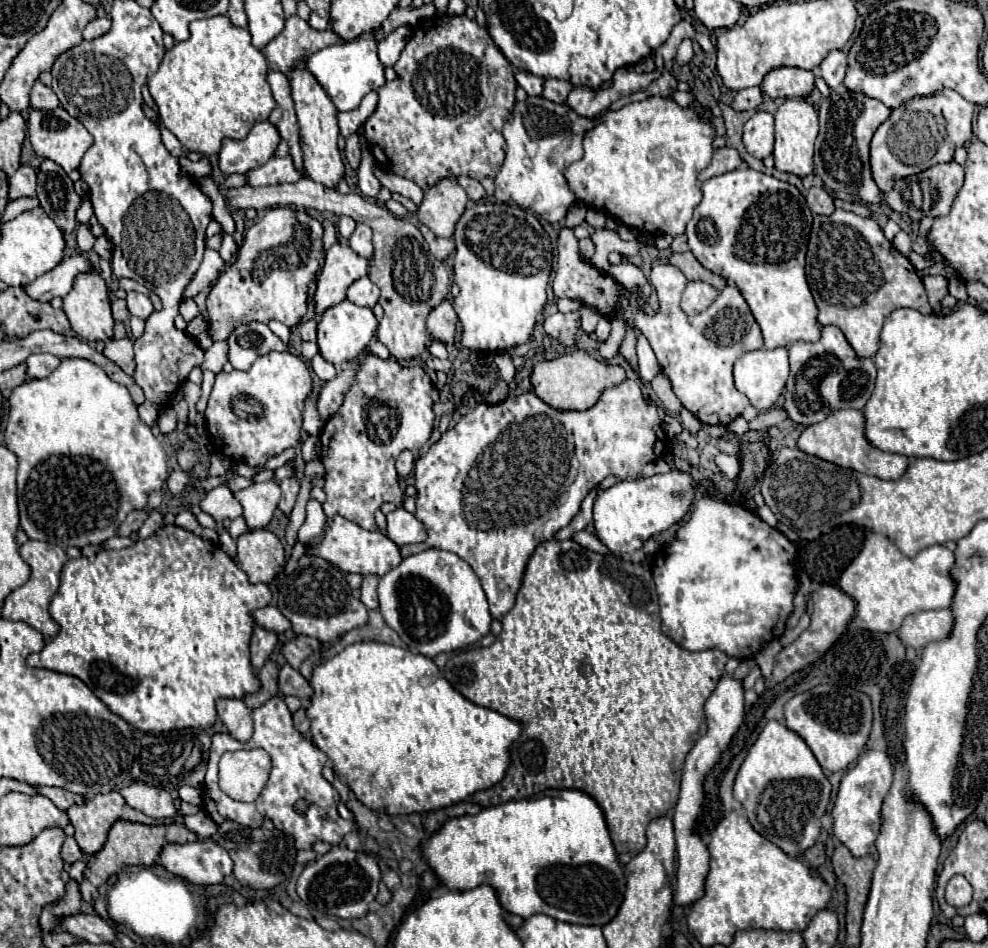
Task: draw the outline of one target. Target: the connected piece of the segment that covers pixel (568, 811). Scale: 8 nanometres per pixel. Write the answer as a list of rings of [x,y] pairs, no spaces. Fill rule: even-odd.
[[[555,789],[551,795],[537,799],[509,801],[481,809],[477,815],[447,819],[437,833],[423,841],[419,851],[437,881],[447,889],[471,891],[479,885],[489,885],[495,889],[501,907],[523,919],[543,913],[567,923],[603,927],[615,917],[623,901],[625,877],[617,863],[605,817],[587,793],[575,789]]]

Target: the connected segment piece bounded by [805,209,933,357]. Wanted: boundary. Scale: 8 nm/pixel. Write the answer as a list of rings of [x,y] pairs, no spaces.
[[[835,209],[827,217],[815,217],[811,235],[809,235],[809,247],[807,247],[807,265],[805,265],[805,275],[807,283],[811,289],[811,295],[817,303],[819,309],[819,323],[821,325],[837,325],[855,353],[859,357],[875,357],[879,351],[879,339],[881,339],[881,329],[891,315],[891,311],[909,307],[915,309],[923,315],[931,315],[931,305],[927,303],[927,293],[923,287],[923,281],[917,277],[915,267],[909,263],[905,255],[901,255],[891,241],[885,239],[881,227],[877,225],[875,219],[871,217],[861,217],[843,209]]]

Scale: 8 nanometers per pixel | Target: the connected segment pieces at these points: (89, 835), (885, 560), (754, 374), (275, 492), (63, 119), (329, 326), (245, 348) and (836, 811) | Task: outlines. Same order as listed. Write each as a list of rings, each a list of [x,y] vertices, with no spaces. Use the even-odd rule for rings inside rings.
[[[111,791],[111,793],[107,793],[107,795],[95,795],[93,799],[87,799],[87,801],[81,803],[81,805],[69,807],[69,809],[67,809],[67,817],[69,817],[71,825],[75,827],[75,841],[77,841],[77,845],[81,847],[81,851],[87,853],[87,855],[93,855],[93,853],[97,853],[97,851],[103,847],[103,843],[105,843],[105,839],[107,839],[107,831],[109,831],[109,827],[111,827],[117,819],[129,819],[129,821],[139,821],[139,823],[145,823],[147,825],[169,823],[183,824],[183,817],[185,815],[193,815],[193,813],[197,813],[199,809],[201,809],[201,807],[197,807],[197,805],[181,801],[181,811],[179,815],[164,820],[151,819],[151,817],[147,817],[147,815],[143,815],[143,813],[131,809],[131,807],[125,803],[125,799],[121,797],[119,791]]]
[[[869,533],[861,553],[841,573],[839,589],[855,601],[853,621],[857,627],[865,631],[895,633],[907,615],[925,609],[945,609],[951,605],[955,583],[949,577],[949,569],[953,561],[953,553],[943,545],[927,547],[909,559],[883,535]]]
[[[777,347],[777,349],[757,349],[757,351],[749,351],[743,353],[737,361],[735,361],[735,387],[749,397],[751,405],[759,411],[767,411],[773,407],[773,403],[779,399],[779,395],[783,393],[785,381],[789,377],[789,351],[785,347]]]
[[[273,481],[253,483],[251,487],[247,487],[243,491],[237,491],[235,497],[243,505],[245,523],[253,521],[257,525],[251,525],[251,527],[263,529],[271,521],[271,517],[273,517],[273,513],[277,509],[277,503],[279,503],[279,497],[281,497],[281,489]]]
[[[57,107],[53,111],[31,109],[27,129],[29,129],[29,141],[33,145],[33,151],[43,159],[51,159],[51,161],[59,163],[67,173],[79,167],[83,155],[93,145],[89,131],[75,117],[67,115],[67,111],[63,107]]]
[[[341,301],[333,307],[329,307],[321,319],[317,319],[317,345],[319,345],[319,353],[325,361],[333,363],[333,365],[341,365],[345,361],[353,361],[373,339],[375,331],[377,331],[377,319],[373,315],[373,311],[369,307],[359,307],[353,305],[351,301]]]
[[[253,321],[249,325],[239,325],[227,339],[229,343],[229,363],[233,369],[249,369],[251,363],[269,353],[269,351],[287,351],[287,347],[281,343],[281,339],[259,321]]]
[[[869,749],[865,751],[859,761],[855,763],[855,767],[851,771],[847,771],[841,779],[839,791],[837,791],[837,799],[833,803],[833,835],[851,851],[851,855],[855,857],[865,857],[871,855],[875,857],[875,825],[879,823],[879,811],[881,811],[881,803],[883,797],[887,795],[889,787],[893,783],[893,765],[891,759],[887,757],[885,751],[875,751]]]

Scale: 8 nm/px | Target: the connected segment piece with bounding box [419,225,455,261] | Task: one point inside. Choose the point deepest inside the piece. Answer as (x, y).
(439, 247)

